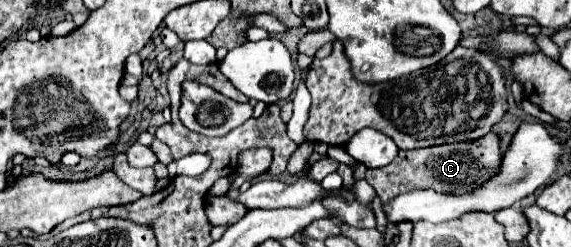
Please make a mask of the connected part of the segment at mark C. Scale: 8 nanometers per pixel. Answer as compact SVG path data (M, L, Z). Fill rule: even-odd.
M489 133L487 137L481 137L481 141L475 143L447 143L439 147L427 147L427 149L411 149L411 151L399 151L397 159L391 161L387 167L379 169L367 169L367 181L375 187L381 201L393 199L397 193L411 191L417 187L431 187L441 193L465 193L481 183L485 183L491 175L499 171L501 163L501 147L495 133Z

